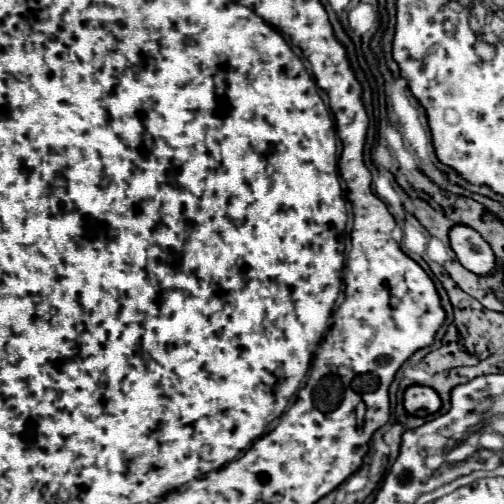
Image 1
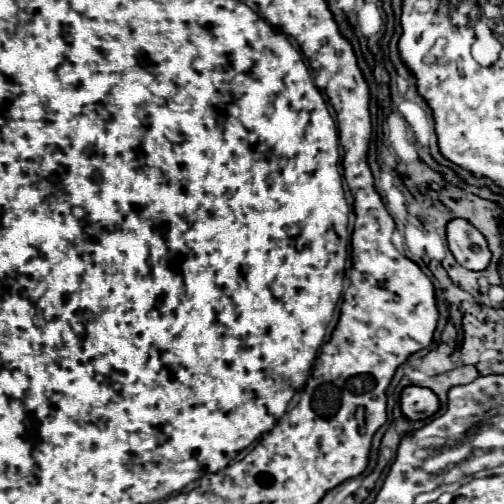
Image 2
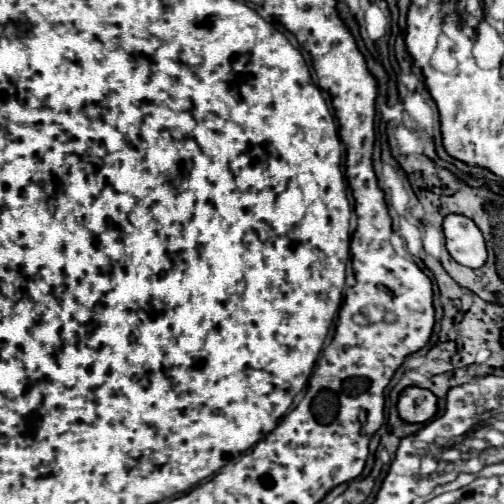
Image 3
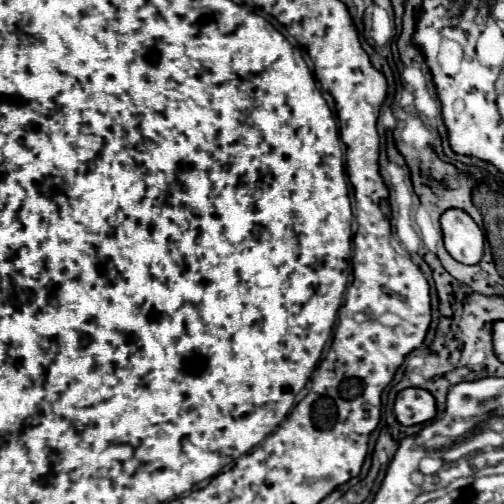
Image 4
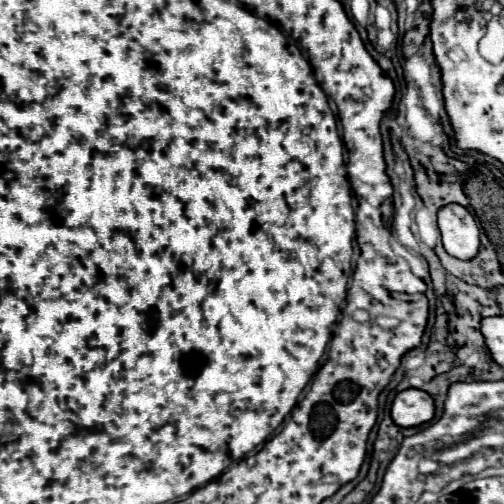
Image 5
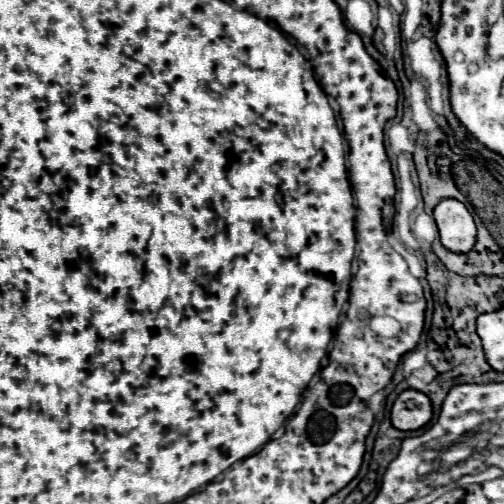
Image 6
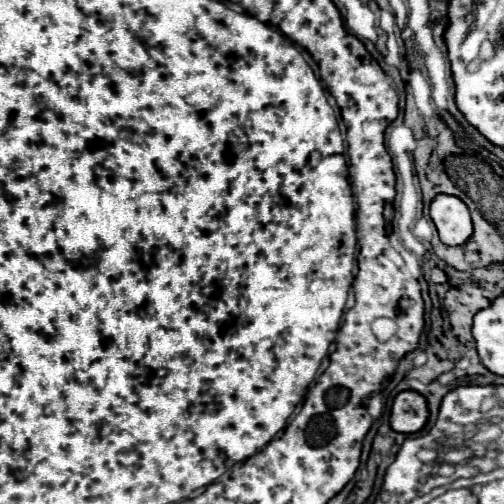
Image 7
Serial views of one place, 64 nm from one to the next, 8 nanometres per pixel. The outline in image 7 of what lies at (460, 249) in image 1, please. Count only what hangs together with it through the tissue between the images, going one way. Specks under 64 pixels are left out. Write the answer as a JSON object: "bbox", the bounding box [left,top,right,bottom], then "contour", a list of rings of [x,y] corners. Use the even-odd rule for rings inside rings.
{"bbox":[430,196,472,246],"contour":[[[436,196],[430,204],[430,218],[438,228],[440,240],[448,246],[466,244],[472,236],[472,218],[468,206],[456,196]]]}

